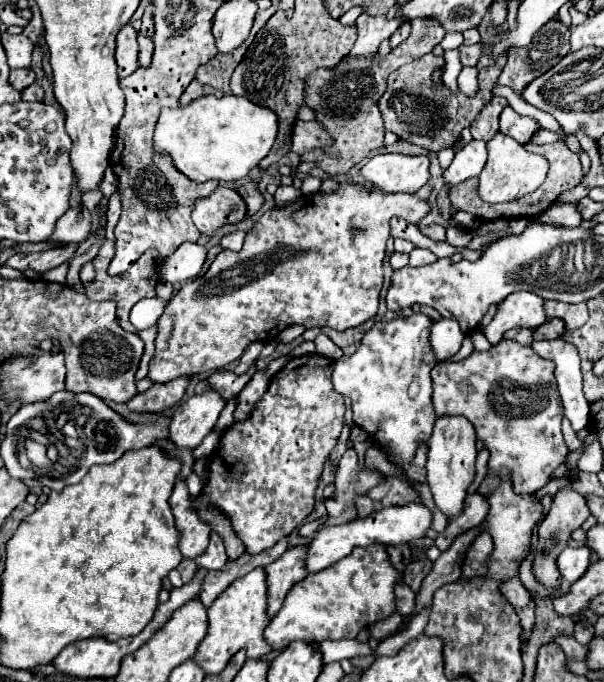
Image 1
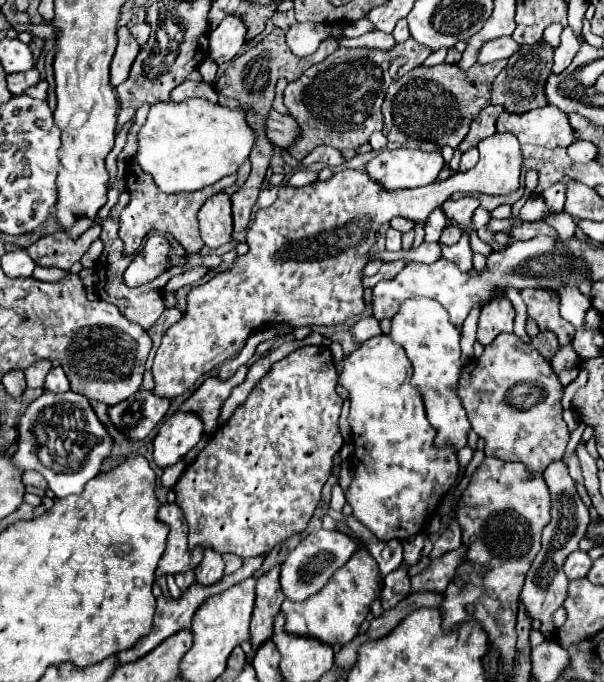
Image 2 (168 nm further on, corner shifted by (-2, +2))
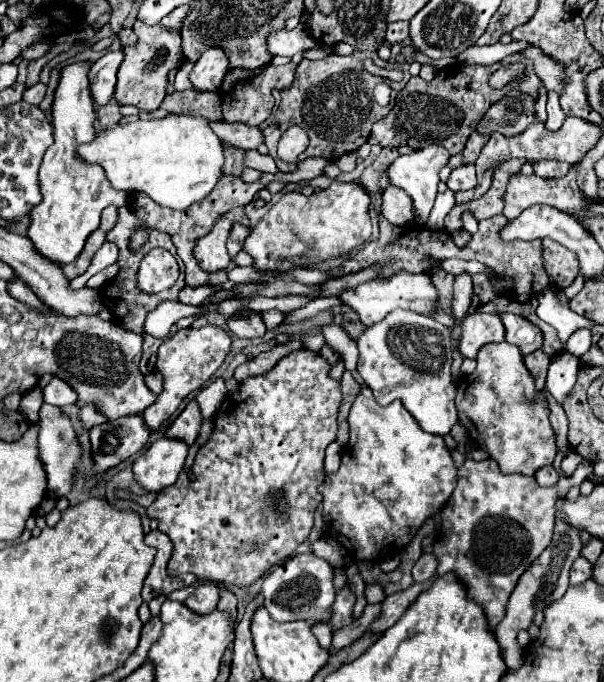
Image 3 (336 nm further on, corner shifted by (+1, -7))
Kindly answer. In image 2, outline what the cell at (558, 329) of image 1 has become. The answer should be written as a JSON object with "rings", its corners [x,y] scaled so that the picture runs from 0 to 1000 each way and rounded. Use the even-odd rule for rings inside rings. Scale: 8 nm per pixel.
{"rings":[[[894,487],[887,496],[881,496],[877,504],[881,504],[904,528],[914,528],[914,522],[917,522],[921,513],[924,513],[921,493],[917,493],[917,490],[907,490],[907,487]]]}

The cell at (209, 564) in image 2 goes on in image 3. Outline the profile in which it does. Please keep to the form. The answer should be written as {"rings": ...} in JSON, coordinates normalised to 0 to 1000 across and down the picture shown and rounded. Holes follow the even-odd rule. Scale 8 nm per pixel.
{"rings":[[[333,852],[333,858],[326,861],[323,870],[316,870],[306,881],[306,887],[326,899],[349,899],[353,893],[359,893],[363,884],[363,861],[356,855]]]}

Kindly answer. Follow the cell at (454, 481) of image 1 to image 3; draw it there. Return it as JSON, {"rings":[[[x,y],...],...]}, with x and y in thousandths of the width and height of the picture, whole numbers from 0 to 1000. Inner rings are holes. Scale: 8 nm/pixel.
{"rings":[[[654,453],[594,494],[591,544],[604,565],[614,567],[624,591],[641,594],[651,585],[664,585],[700,632],[730,641],[757,620],[757,567],[747,550],[747,529],[743,479],[687,456]]]}

